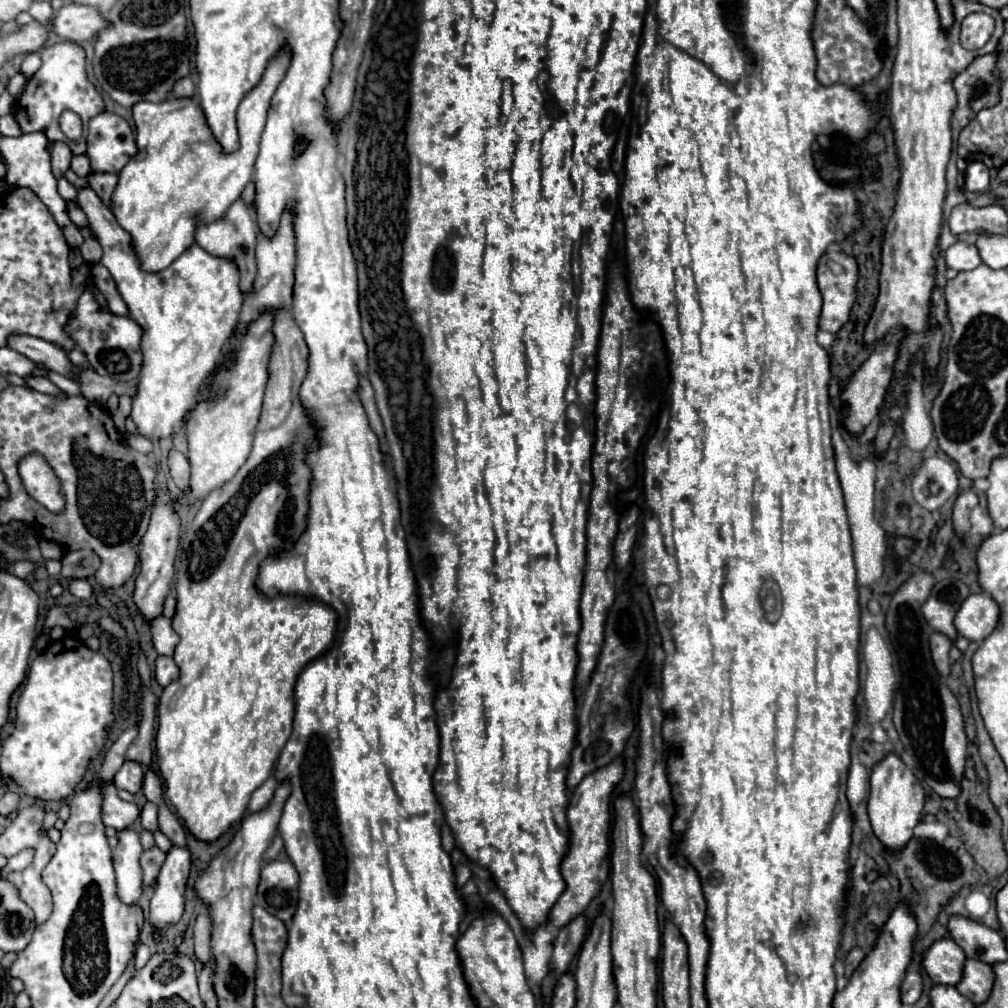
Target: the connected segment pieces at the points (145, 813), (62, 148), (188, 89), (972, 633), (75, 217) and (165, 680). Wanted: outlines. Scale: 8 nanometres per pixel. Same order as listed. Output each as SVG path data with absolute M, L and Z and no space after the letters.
M147 802L141 810L141 828L143 830L149 830L149 832L157 832L159 826L157 826L157 806Z
M53 142L53 148L51 148L51 166L53 166L53 174L57 178L61 178L65 174L65 170L69 168L71 164L71 150L65 142Z
M189 76L185 78L179 78L175 84L173 84L173 90L169 94L169 98L193 98L195 96L195 84Z
M971 594L955 614L955 628L973 642L985 640L999 620L999 606L989 594Z
M67 200L67 208L69 208L69 218L71 218L79 228L89 226L89 222L87 222L83 210L79 208L79 202L77 202L77 200Z
M157 656L155 660L155 680L159 686L167 686L179 678L179 668L171 656Z

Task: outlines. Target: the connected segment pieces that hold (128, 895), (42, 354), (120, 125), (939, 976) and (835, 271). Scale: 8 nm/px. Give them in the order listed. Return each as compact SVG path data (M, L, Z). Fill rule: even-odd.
M133 828L117 830L119 844L113 850L113 864L117 874L117 894L123 902L135 904L141 894L141 866L139 856L143 852L139 832Z
M13 332L7 336L7 346L11 346L15 352L27 356L33 362L43 362L47 368L51 368L63 376L71 376L73 364L69 362L67 354L43 338Z
M101 112L89 122L87 156L93 172L117 174L137 152L131 126L113 112Z
M939 938L923 952L921 964L933 984L955 986L963 970L963 960L965 952L951 938Z
M827 252L821 256L817 266L817 284L823 296L823 316L819 318L821 330L837 334L849 322L849 314L857 298L857 280L859 280L859 268L853 256L845 252Z

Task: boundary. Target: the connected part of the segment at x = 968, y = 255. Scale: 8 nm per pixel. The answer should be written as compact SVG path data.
M957 240L953 246L945 250L945 262L949 268L955 270L973 270L981 264L981 258L973 244L965 240Z

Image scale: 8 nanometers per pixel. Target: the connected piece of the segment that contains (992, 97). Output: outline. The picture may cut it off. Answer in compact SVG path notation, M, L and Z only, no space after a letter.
M993 54L979 56L967 66L967 70L955 76L953 88L957 92L957 106L953 116L961 126L973 120L979 110L999 102L999 80L993 76L993 66Z

